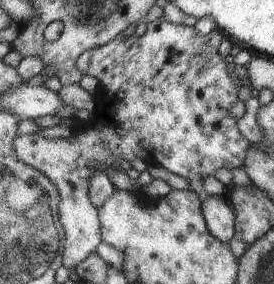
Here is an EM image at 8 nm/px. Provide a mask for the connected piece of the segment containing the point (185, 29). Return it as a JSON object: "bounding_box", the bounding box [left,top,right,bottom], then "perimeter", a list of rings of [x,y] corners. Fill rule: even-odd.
{"bounding_box":[17,16,251,268],"perimeter":[[[162,16],[148,23],[147,31],[140,37],[131,35],[127,38],[121,35],[121,39],[93,47],[76,59],[76,66],[84,76],[93,76],[100,83],[95,95],[97,111],[93,111],[87,121],[77,121],[73,139],[47,139],[38,132],[17,137],[17,155],[30,166],[44,171],[61,192],[59,217],[65,228],[65,267],[71,268],[81,263],[102,242],[98,208],[91,203],[89,195],[93,173],[105,173],[116,189],[139,192],[137,180],[131,179],[126,170],[112,168],[111,161],[141,159],[146,164],[153,164],[153,167],[164,167],[189,181],[189,191],[202,198],[205,178],[221,168],[229,171],[244,167],[251,144],[241,135],[238,119],[229,115],[229,109],[237,101],[237,89],[225,71],[223,59],[219,57],[217,47],[221,41],[223,35],[219,29],[201,34],[194,26],[176,24]]]}

